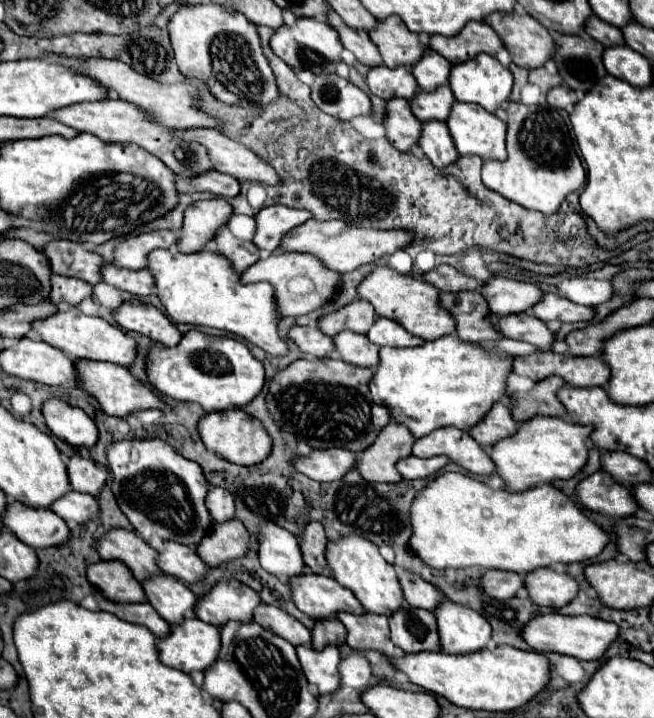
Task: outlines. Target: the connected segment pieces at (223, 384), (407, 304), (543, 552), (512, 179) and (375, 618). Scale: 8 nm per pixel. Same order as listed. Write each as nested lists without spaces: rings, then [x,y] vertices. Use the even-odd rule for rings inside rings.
[[[195,329],[185,333],[175,347],[153,343],[145,363],[149,383],[161,395],[175,401],[197,401],[205,411],[243,407],[261,391],[265,383],[263,365],[241,341],[231,337],[213,337]]]
[[[375,265],[373,271],[365,275],[365,279],[357,285],[357,297],[369,301],[375,307],[375,313],[379,317],[387,317],[387,319],[397,321],[409,333],[413,333],[425,341],[433,341],[433,339],[443,337],[445,333],[451,333],[455,329],[453,317],[437,305],[439,289],[433,289],[433,285],[429,285],[421,279],[415,279],[411,275],[407,275],[407,277],[399,275],[385,265]]]
[[[443,473],[437,475],[411,503],[411,539],[409,549],[433,569],[445,567],[483,567],[483,569],[501,569],[513,573],[529,573],[537,567],[547,567],[551,563],[573,563],[585,561],[601,553],[607,543],[607,533],[601,531],[583,511],[551,483],[543,487],[521,493],[509,493],[503,489],[489,489],[481,481],[461,475],[461,473]]]
[[[509,103],[507,105],[507,115],[509,115],[509,129],[507,129],[507,161],[485,161],[483,163],[483,185],[489,187],[491,191],[501,193],[505,199],[511,199],[513,203],[531,209],[531,211],[541,211],[543,215],[553,215],[557,213],[561,201],[577,189],[585,185],[585,169],[581,165],[581,159],[575,153],[573,141],[569,137],[569,129],[563,121],[563,117],[557,113],[553,107],[529,107],[523,103]]]
[[[339,613],[339,621],[347,627],[347,645],[355,651],[377,651],[389,659],[401,659],[405,655],[389,639],[389,619],[385,615],[351,615]]]

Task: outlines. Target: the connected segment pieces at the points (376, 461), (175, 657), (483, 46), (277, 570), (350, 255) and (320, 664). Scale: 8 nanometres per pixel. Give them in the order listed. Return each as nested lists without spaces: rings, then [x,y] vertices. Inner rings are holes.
[[[391,421],[381,429],[375,443],[357,455],[357,471],[365,481],[383,481],[383,483],[397,483],[403,477],[397,473],[395,463],[401,457],[411,455],[413,435],[407,431],[405,425]]]
[[[187,619],[183,625],[173,625],[169,637],[159,639],[161,661],[183,673],[209,669],[217,661],[221,649],[219,629],[201,619]]]
[[[469,21],[469,25],[465,25],[457,37],[431,37],[429,45],[453,65],[469,61],[479,53],[495,55],[499,49],[503,49],[497,33],[487,23],[477,21]]]
[[[267,523],[259,531],[259,561],[261,567],[275,577],[299,577],[305,573],[301,547],[293,533]]]
[[[307,219],[303,225],[293,227],[283,239],[277,251],[301,251],[301,253],[313,253],[325,267],[337,271],[337,273],[349,273],[357,269],[359,265],[373,263],[375,259],[393,253],[397,249],[403,249],[413,239],[411,233],[405,233],[401,229],[391,231],[379,231],[379,229],[363,229],[363,227],[351,227],[343,221],[317,221]]]
[[[329,645],[323,651],[315,651],[311,647],[297,647],[297,655],[299,655],[301,667],[303,667],[303,673],[309,681],[309,685],[313,685],[313,689],[319,695],[335,693],[339,689],[341,655],[339,655],[337,647]]]

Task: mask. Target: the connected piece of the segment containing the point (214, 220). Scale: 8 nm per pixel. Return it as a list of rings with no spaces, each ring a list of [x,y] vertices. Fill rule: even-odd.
[[[221,197],[209,201],[195,201],[185,211],[177,249],[181,253],[201,251],[203,245],[215,237],[217,229],[225,225],[229,217],[231,205]]]

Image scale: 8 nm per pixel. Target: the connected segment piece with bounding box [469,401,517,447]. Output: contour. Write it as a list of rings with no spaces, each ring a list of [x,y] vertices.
[[[497,401],[489,409],[489,413],[485,413],[485,417],[469,429],[469,435],[483,447],[491,447],[493,441],[509,437],[515,431],[517,431],[517,423],[513,421],[509,407],[503,401]]]

